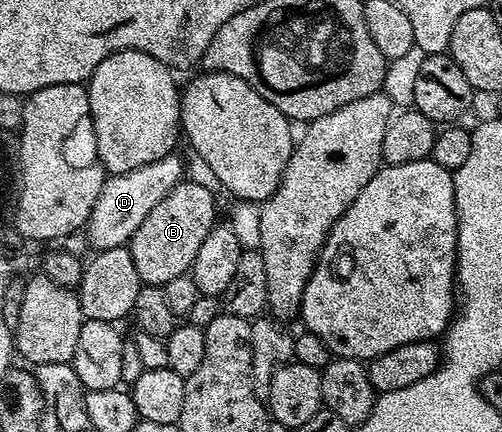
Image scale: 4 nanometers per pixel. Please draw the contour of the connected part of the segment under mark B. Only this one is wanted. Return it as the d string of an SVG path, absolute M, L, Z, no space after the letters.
M184 179L164 196L146 219L142 219L127 249L143 284L163 287L170 279L178 279L178 275L189 272L202 239L217 224L215 197L213 190Z

